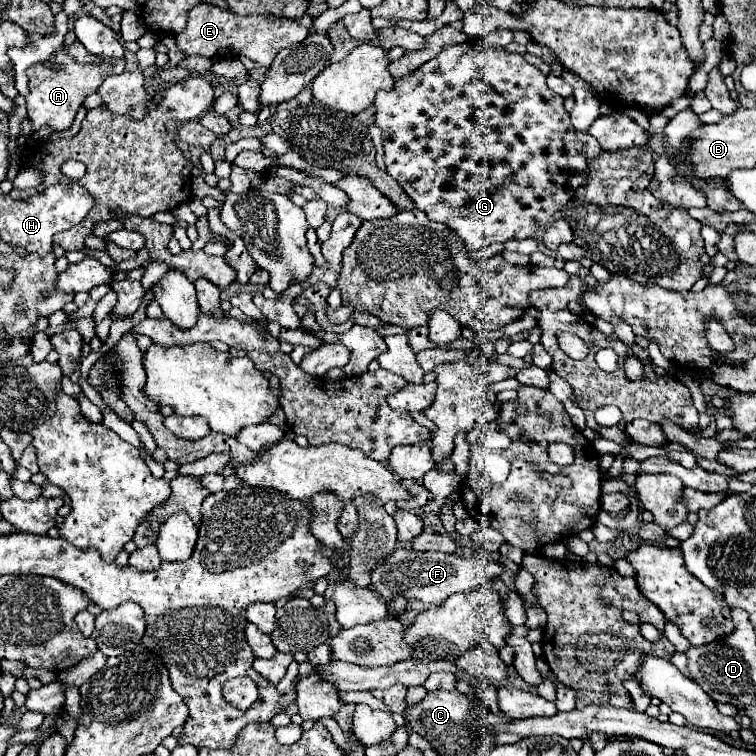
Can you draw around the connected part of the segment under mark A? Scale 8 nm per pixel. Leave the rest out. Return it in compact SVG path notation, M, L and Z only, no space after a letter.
M70 30L64 38L64 46L50 56L48 62L56 64L58 68L50 68L48 62L38 62L38 64L32 64L26 70L26 74L30 78L30 82L28 82L30 94L26 96L26 108L28 108L28 118L32 120L34 132L38 132L42 124L50 124L52 130L56 130L56 132L70 128L70 124L74 122L74 116L76 116L80 104L86 100L86 96L92 94L94 90L98 90L100 84L104 82L104 78L124 72L124 58L104 58L104 56L100 56L100 62L96 62L96 64L76 62L68 54L68 48L74 42L76 42L76 36Z

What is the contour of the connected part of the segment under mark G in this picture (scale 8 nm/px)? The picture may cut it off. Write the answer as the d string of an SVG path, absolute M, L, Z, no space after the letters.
M482 38L466 40L466 44L462 46L456 46L456 44L444 46L444 50L436 58L422 64L412 76L398 80L392 90L388 92L380 90L376 94L374 108L376 108L376 126L382 130L384 152L386 152L384 160L386 160L390 176L394 176L400 182L400 186L414 200L418 210L426 212L430 220L442 222L448 228L452 228L460 236L460 240L466 244L468 250L476 252L494 242L504 244L508 240L532 238L538 230L544 230L550 224L552 216L572 200L576 188L586 184L588 180L586 148L584 148L584 142L578 140L578 134L570 124L570 114L564 110L562 96L552 92L546 86L546 76L538 68L528 64L520 54L510 54L500 48L490 48L484 44Z

